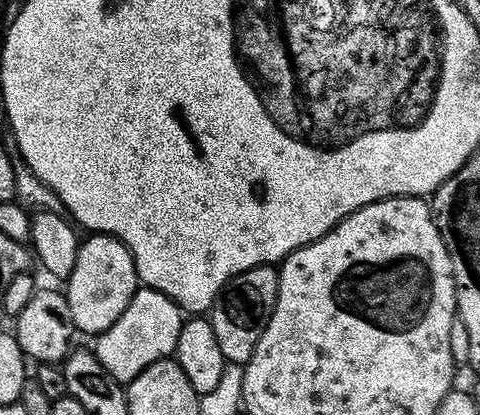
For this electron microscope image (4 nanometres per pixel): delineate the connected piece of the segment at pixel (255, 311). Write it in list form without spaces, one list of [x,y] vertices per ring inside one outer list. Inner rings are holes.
[[[255,264],[229,278],[216,295],[210,309],[210,319],[214,338],[218,338],[218,350],[222,350],[227,363],[243,366],[248,363],[250,354],[254,354],[254,346],[258,346],[258,338],[262,338],[266,322],[270,322],[270,314],[278,298],[279,281],[279,271],[273,265]]]

